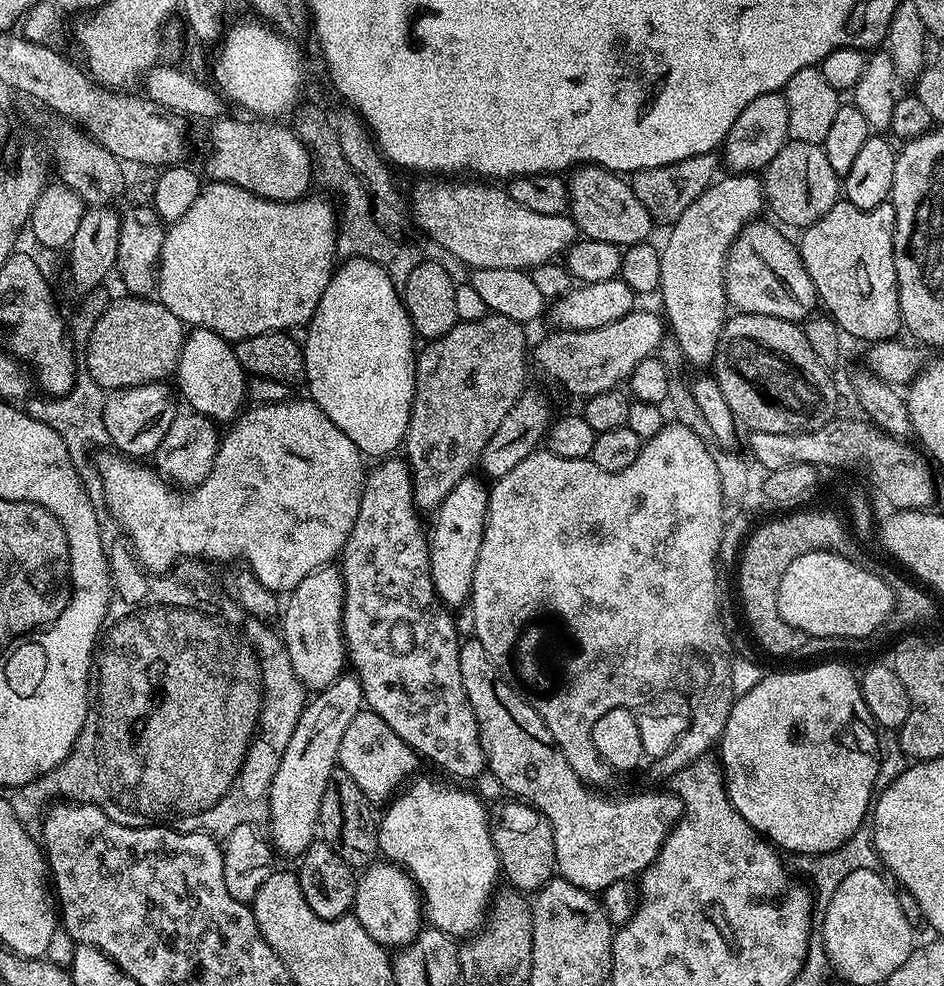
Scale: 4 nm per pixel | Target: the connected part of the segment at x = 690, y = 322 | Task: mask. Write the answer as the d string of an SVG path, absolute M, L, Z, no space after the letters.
M724 174L719 177L702 195L694 198L686 210L682 210L682 218L671 225L668 241L660 248L662 262L662 278L658 289L658 297L664 303L663 319L670 329L671 339L675 340L680 348L681 357L688 360L696 370L713 363L716 358L718 338L722 338L724 323L730 315L728 295L724 289L724 263L728 257L728 248L735 240L736 235L765 211L763 183L752 174Z

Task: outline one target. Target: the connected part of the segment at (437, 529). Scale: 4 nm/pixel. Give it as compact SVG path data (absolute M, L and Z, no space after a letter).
M479 475L464 476L435 509L436 521L430 524L428 557L436 599L452 610L459 604L467 605L472 595L474 566L478 562L478 550L482 550L482 534L488 520L489 491L489 485Z

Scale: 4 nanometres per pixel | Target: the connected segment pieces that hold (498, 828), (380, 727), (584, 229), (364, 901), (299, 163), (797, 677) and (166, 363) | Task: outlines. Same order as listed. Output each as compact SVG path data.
M512 802L516 804L501 803L497 812L493 811L490 816L490 827L492 829L492 841L494 850L500 859L500 870L503 879L509 880L511 887L521 894L535 894L545 882L553 879L556 872L556 847L554 846L554 834L550 822L545 816L523 802Z
M371 710L359 712L354 722L346 726L346 734L342 734L342 746L338 750L339 771L354 778L358 790L366 794L368 803L373 806L391 801L392 797L397 795L398 789L407 785L410 778L417 775L416 763L418 757L415 750L402 742L402 738L398 738L398 734L394 734L394 730L386 726L386 722L382 722L382 718L378 718L378 714Z
M585 164L571 169L566 180L568 186L568 212L572 221L576 223L579 235L589 240L610 242L627 246L629 244L642 244L649 239L654 229L652 215L638 202L638 194L634 194L631 183L623 175L611 172L608 168L599 168L596 164Z
M373 862L359 873L352 903L356 921L374 942L396 950L422 931L422 901L407 872L391 862Z
M221 118L211 121L208 132L208 153L204 156L203 175L212 182L226 182L250 190L250 194L260 196L263 200L303 200L309 195L308 187L313 187L312 153L307 144L291 127L283 128L280 122L265 122L263 119L228 120Z
M816 664L813 668L800 668L797 672L772 672L761 675L756 686L744 696L735 697L730 714L726 718L724 733L718 741L718 759L724 769L724 786L728 789L728 797L754 826L769 844L790 854L818 855L821 852L832 852L842 846L860 827L866 824L870 816L870 809L874 804L874 793L877 791L877 776L879 774L879 761L876 755L876 731L870 710L866 710L866 702L862 698L860 681L857 673L851 672L844 664Z
M131 294L123 298L125 300L113 299L98 322L94 322L90 338L82 348L82 364L88 367L86 375L105 390L167 381L175 373L182 354L186 335L184 321L170 314L159 299Z

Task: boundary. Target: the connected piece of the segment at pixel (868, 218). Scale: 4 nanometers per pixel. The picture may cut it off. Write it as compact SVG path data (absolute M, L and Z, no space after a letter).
M837 202L818 222L799 233L798 251L814 282L816 294L821 305L826 307L827 315L835 320L845 337L853 336L863 342L890 340L901 331L900 295L898 294L898 274L894 270L894 230L896 215L891 202L880 204L870 210L862 210L847 202Z

